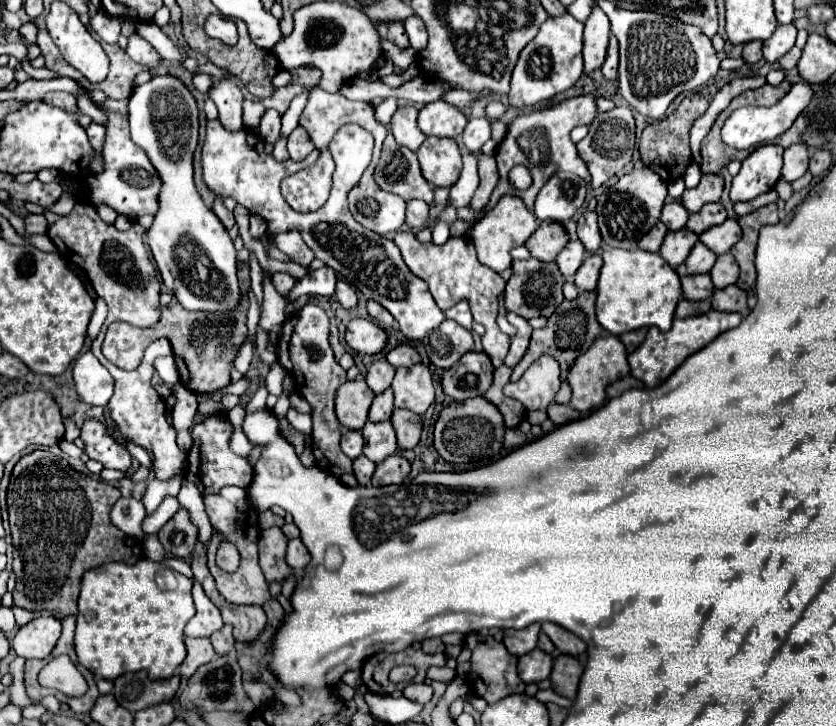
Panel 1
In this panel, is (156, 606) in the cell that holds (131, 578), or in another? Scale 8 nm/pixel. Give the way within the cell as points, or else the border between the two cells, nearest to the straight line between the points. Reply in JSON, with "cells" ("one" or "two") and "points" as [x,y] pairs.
{"cells":"one","points":[[140,587],[152,598]]}

